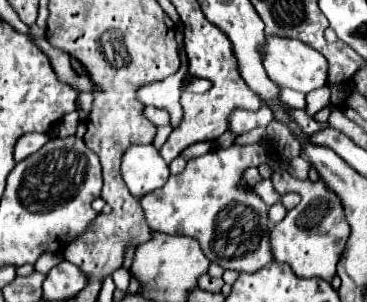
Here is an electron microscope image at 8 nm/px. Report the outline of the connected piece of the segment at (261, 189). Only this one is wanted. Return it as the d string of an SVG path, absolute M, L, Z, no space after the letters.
M270 180L258 182L258 184L254 186L254 192L256 192L268 206L272 206L272 204L276 204L276 202L280 200L280 194L274 190L274 186L272 186Z

